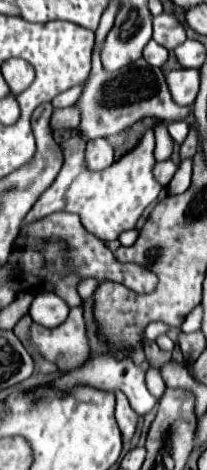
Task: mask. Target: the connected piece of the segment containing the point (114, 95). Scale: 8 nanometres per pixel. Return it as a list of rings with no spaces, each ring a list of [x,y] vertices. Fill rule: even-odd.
[[[93,57],[93,69],[91,75],[75,103],[81,111],[81,123],[79,123],[79,135],[83,141],[91,141],[97,137],[109,137],[115,133],[121,133],[123,129],[131,127],[135,121],[143,117],[155,117],[163,121],[183,121],[191,115],[191,105],[181,107],[177,105],[167,89],[163,71],[157,67],[151,67],[145,63],[145,59],[139,59],[133,63],[133,67],[123,67],[115,73],[105,71],[99,57]]]

